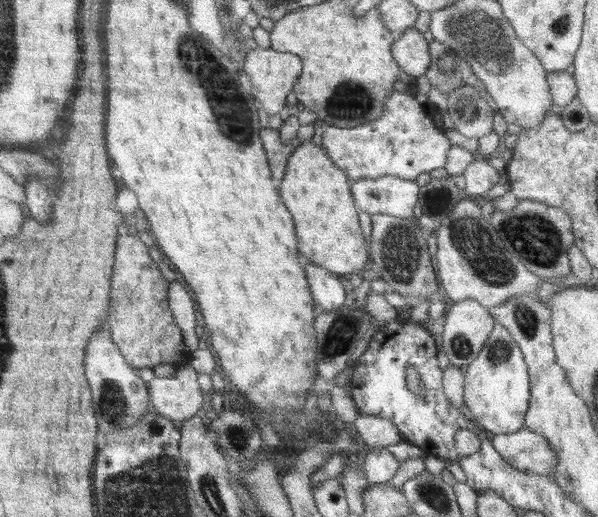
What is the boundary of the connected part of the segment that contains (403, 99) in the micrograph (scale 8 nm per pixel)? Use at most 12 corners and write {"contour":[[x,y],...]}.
{"contour":[[416,94],[323,147],[350,178],[417,179],[445,168],[441,113]]}

